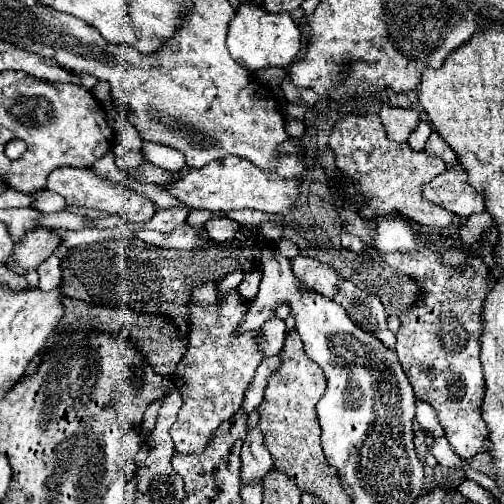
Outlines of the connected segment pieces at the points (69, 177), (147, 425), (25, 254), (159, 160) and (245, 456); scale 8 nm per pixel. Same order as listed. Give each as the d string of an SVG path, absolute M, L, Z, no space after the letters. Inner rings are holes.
M69 166L57 168L47 176L47 190L61 194L69 204L79 204L79 206L87 206L87 208L123 214L123 216L127 216L127 222L145 222L157 210L157 206L153 202L149 202L145 196L137 196L133 190L129 190L125 186L101 180L99 176L93 174L91 168L69 168Z
M159 400L159 402L153 402L153 404L151 404L151 406L145 410L145 416L143 416L143 432L145 432L145 434L149 434L149 432L153 430L159 406L161 406L161 400Z
M37 226L33 232L29 232L21 242L17 242L15 244L15 254L13 254L13 260L17 262L15 264L15 272L25 272L25 270L33 270L33 268L37 268L45 258L49 258L57 248L61 246L61 236L59 236L59 232L57 230L49 230L49 228L45 228L45 226Z
M143 142L143 154L151 164L163 170L181 172L185 168L185 156L179 150L163 146L159 142Z
M259 426L247 434L247 444L241 448L241 462L243 486L253 478L263 478L273 468L273 458L269 450L265 450L265 436L261 434Z

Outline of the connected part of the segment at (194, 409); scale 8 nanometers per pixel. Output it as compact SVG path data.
M207 280L191 290L189 344L173 374L173 384L181 390L183 406L171 426L171 438L175 442L175 450L181 454L201 452L213 430L241 408L245 390L261 364L257 330L237 334L237 326L241 324L241 318L245 318L245 310L249 310L249 300L243 300L237 288L219 300L217 286L219 280Z

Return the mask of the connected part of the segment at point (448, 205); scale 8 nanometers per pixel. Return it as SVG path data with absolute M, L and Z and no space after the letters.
M447 170L423 188L423 196L457 216L479 214L485 210L485 196L473 190L467 176L469 174L465 174L465 170Z

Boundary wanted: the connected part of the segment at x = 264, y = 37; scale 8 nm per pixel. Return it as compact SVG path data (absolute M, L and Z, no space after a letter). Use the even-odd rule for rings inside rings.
M241 4L235 12L235 18L229 22L229 34L227 34L227 48L235 62L245 66L247 70L255 72L269 66L285 68L293 64L301 50L301 30L291 20L289 14L271 14L255 4Z

